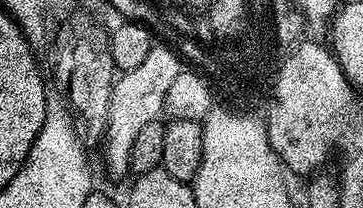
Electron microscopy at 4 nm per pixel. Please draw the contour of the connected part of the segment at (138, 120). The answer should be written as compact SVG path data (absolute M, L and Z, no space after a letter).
M155 45L148 58L136 69L121 72L114 80L110 94L106 129L100 140L102 159L106 162L106 171L110 175L131 174L130 154L133 142L139 136L140 129L148 122L156 122L163 114L164 96L172 86L172 81L184 70L183 60L173 46Z

